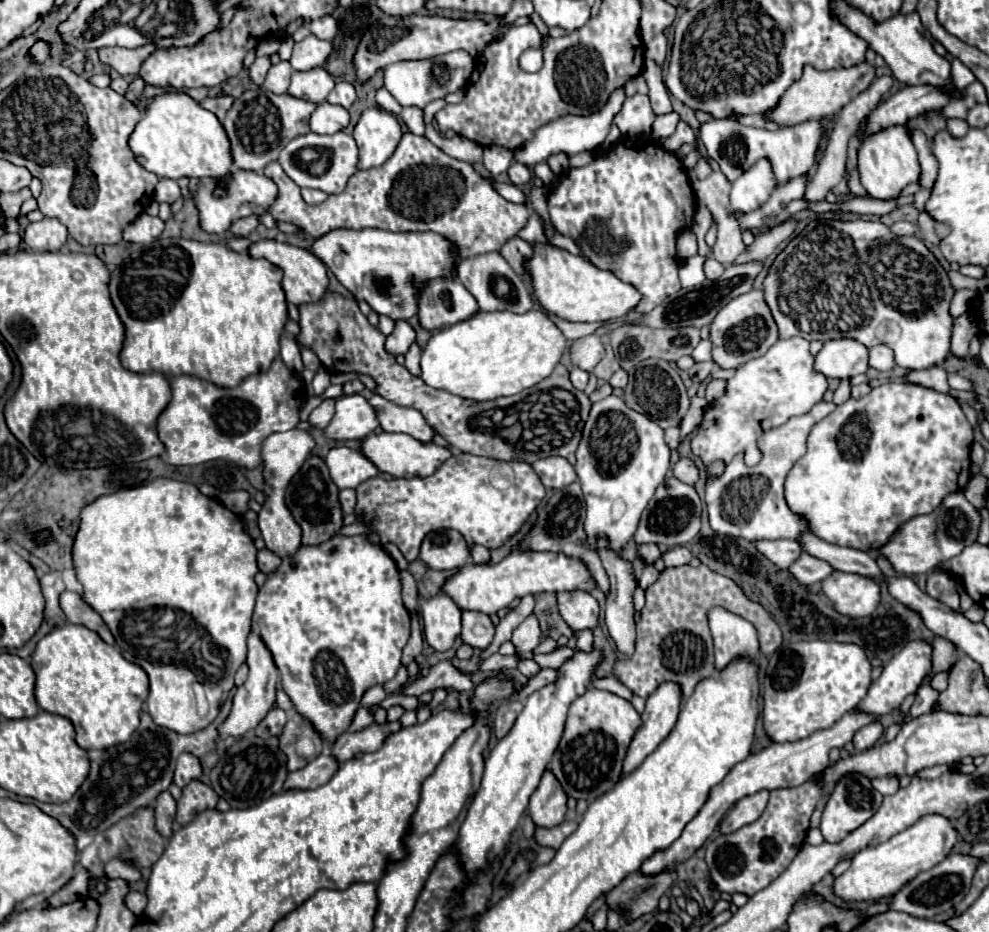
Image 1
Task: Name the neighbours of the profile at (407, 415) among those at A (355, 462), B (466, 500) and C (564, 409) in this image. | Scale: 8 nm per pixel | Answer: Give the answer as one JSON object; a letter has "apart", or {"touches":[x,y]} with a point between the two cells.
{"A":"apart","B":"apart","C":{"touches":[407,406]}}

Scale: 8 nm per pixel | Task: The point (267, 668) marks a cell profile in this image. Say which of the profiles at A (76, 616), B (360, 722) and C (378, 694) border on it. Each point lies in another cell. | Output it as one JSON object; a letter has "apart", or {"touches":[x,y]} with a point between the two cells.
{"A":"apart","B":"apart","C":"apart"}

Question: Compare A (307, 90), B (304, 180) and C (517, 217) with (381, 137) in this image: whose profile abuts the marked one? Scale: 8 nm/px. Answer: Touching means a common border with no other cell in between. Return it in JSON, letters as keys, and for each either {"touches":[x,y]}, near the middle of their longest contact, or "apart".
{"A":"apart","B":{"touches":[357,151]},"C":{"touches":[387,159]}}

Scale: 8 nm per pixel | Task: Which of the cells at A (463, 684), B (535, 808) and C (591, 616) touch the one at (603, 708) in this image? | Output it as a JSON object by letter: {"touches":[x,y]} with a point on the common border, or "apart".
{"A":"apart","B":{"touches":[558,781]},"C":"apart"}

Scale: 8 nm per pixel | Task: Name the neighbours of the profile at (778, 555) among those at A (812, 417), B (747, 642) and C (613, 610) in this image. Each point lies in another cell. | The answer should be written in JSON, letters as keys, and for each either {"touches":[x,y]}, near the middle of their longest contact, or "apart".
{"A":{"touches":[776,539]},"B":"apart","C":"apart"}

